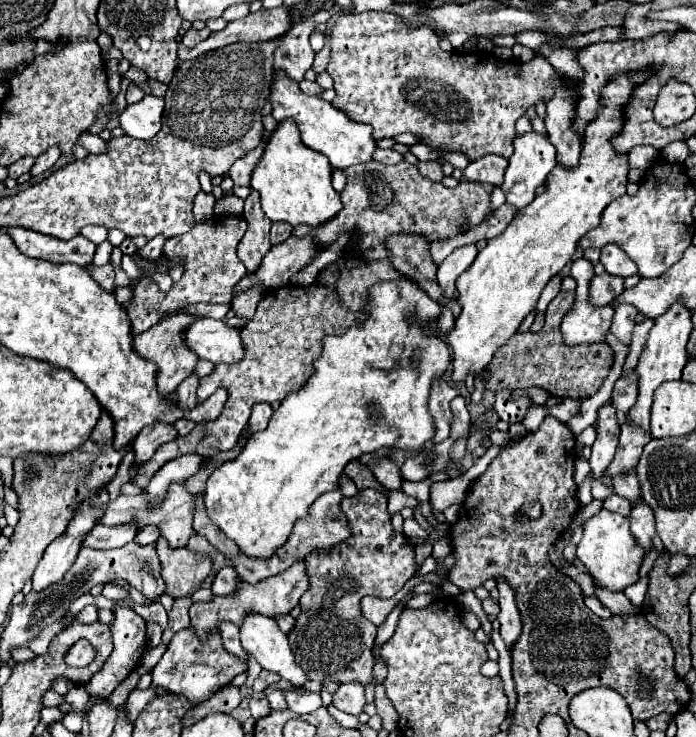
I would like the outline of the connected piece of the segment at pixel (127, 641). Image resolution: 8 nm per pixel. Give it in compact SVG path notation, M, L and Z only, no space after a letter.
M117 607L115 609L115 619L113 623L109 625L111 627L111 637L113 637L113 651L111 655L107 657L107 663L103 665L101 671L97 671L85 687L85 691L91 695L91 697L103 697L107 699L113 689L119 685L119 681L123 681L131 671L137 669L139 661L141 661L141 655L143 651L147 649L147 637L145 637L145 621L133 611L133 609L127 609L127 607Z

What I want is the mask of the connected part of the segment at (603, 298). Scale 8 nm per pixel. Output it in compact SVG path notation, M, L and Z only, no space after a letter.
M609 273L595 275L589 287L589 293L591 293L589 301L593 305L609 305L621 291L623 291L623 279Z

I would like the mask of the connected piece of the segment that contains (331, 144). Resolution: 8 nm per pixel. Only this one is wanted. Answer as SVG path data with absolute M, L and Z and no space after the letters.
M283 73L275 77L275 83L271 87L271 105L273 105L273 117L277 121L283 121L287 117L295 119L301 139L307 147L323 153L333 169L347 169L359 163L367 163L373 159L373 153L377 151L377 141L373 139L373 127L365 123L351 121L343 111L337 111L331 103L323 101L321 97L309 97L305 95L299 85L291 79L287 79Z

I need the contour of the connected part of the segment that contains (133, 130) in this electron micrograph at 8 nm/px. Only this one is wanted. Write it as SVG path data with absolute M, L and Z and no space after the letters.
M145 95L141 101L127 105L119 115L121 129L135 139L151 139L161 129L163 99Z

